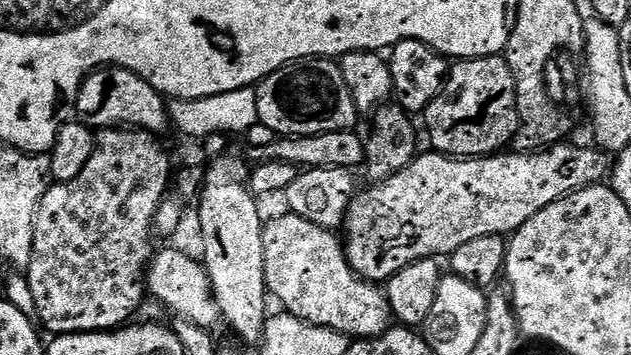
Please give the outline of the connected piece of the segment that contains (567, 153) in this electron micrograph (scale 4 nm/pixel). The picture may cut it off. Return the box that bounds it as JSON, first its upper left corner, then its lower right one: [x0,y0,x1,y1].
[345,141,613,285]

